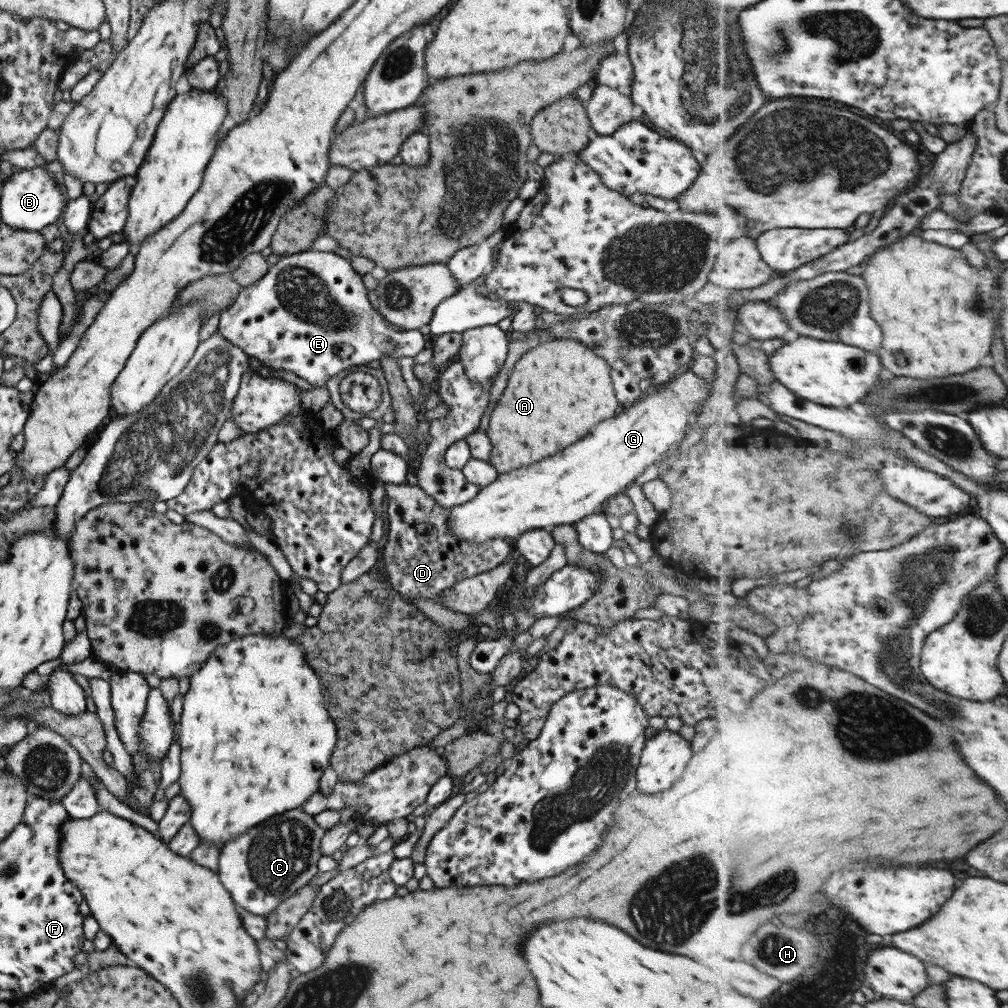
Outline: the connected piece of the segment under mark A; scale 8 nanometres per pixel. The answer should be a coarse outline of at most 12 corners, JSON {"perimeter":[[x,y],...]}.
{"perimeter":[[574,340],[515,363],[489,414],[497,475],[583,438],[621,407]]}

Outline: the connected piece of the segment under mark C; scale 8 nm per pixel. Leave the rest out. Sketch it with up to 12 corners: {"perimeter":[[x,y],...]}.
{"perimeter":[[294,808],[218,850],[221,886],[262,916],[320,875],[325,831]]}

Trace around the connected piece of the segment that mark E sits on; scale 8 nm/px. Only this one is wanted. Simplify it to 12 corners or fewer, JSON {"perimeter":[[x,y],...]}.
{"perimeter":[[279,257],[216,332],[314,387],[429,341],[349,261]]}

